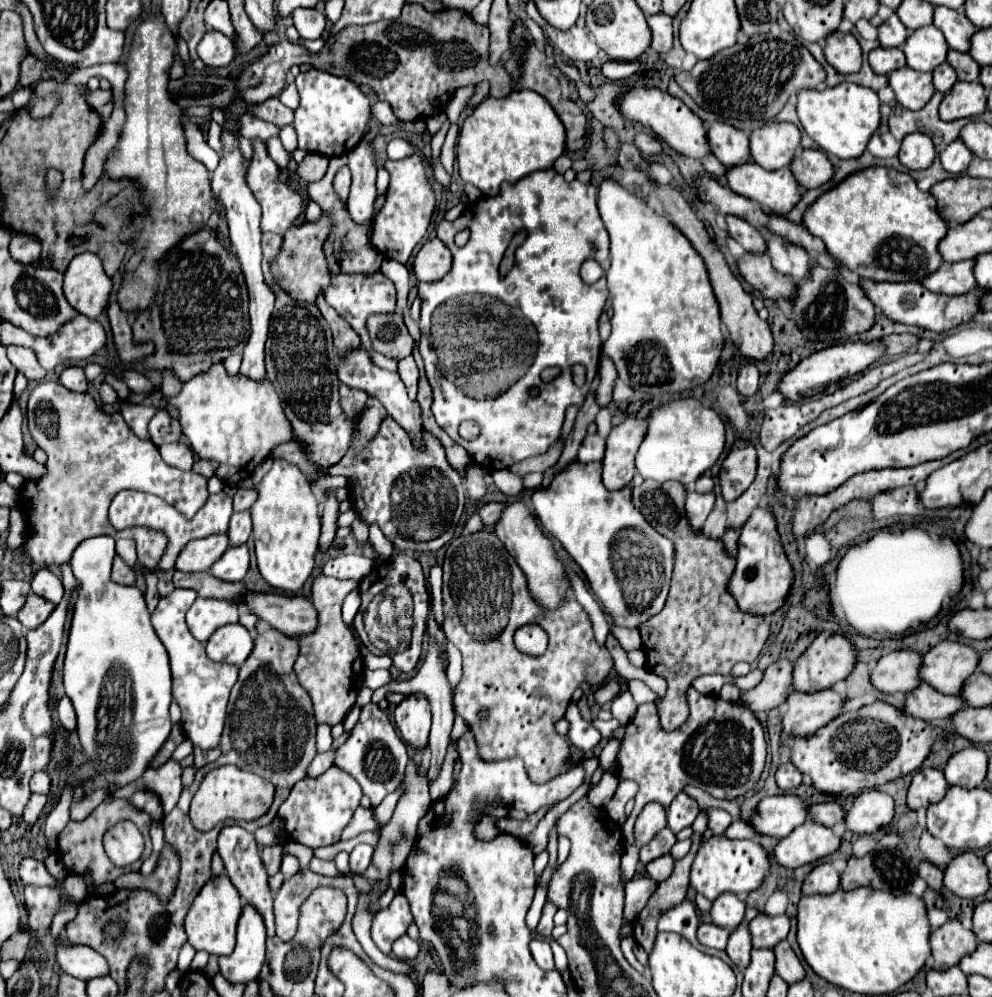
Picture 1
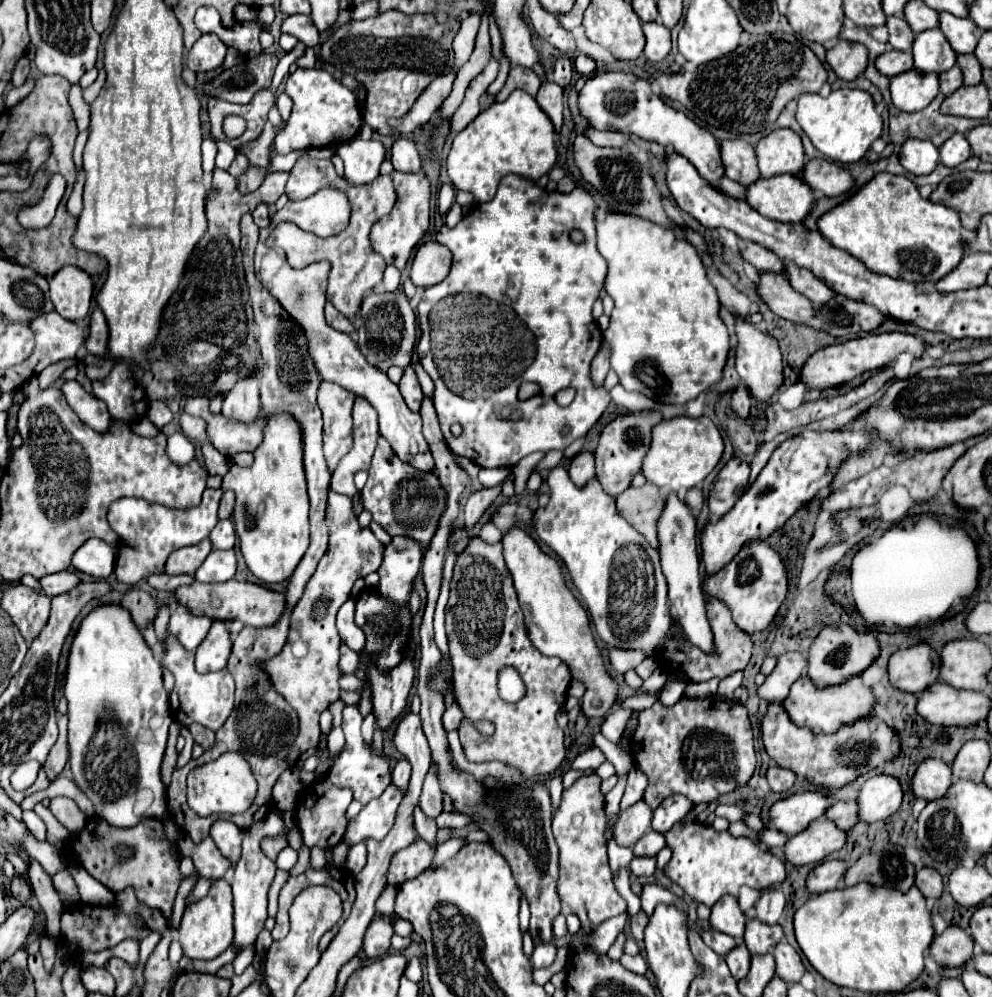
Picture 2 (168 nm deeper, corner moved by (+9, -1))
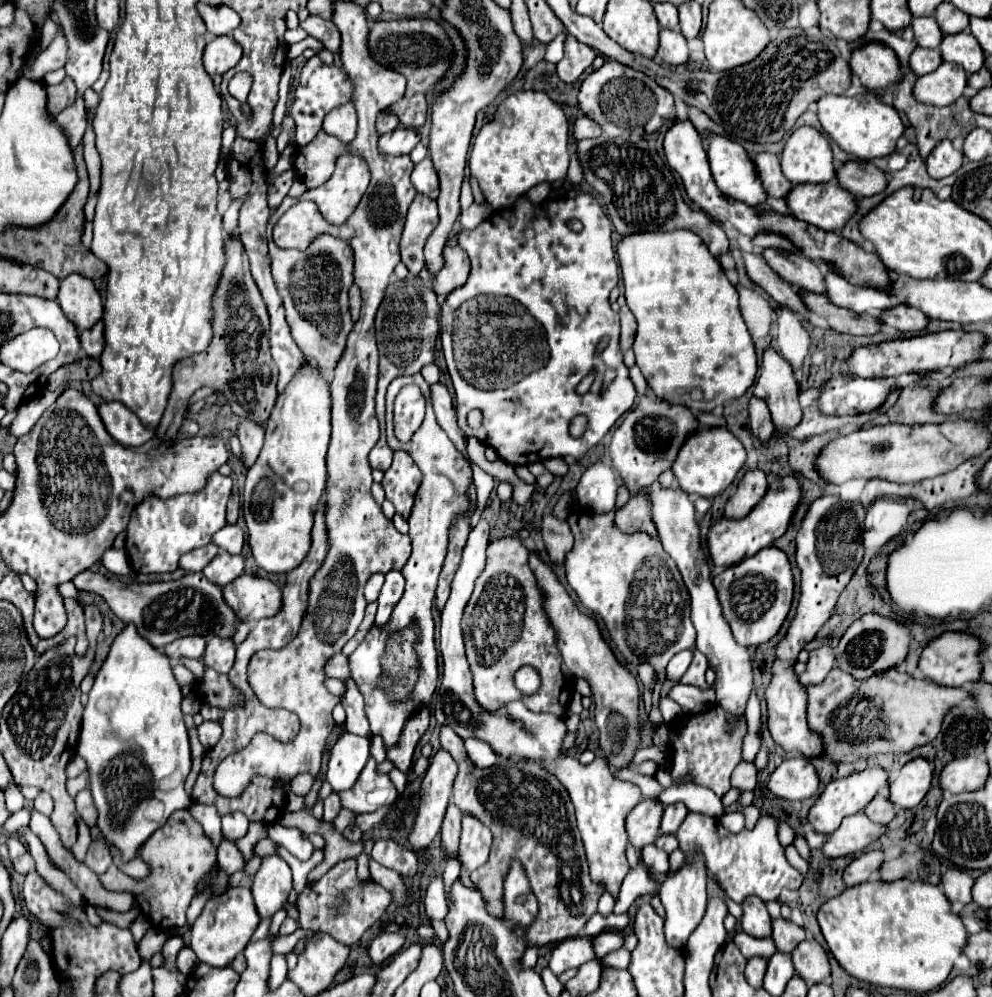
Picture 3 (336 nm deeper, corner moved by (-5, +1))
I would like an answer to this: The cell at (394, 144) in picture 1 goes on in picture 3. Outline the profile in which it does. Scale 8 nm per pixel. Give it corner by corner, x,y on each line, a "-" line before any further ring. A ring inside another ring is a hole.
426,157
422,163
418,163
412,171
412,183
416,187
416,191
436,199
438,197
438,175
436,175
436,169
432,165
432,161

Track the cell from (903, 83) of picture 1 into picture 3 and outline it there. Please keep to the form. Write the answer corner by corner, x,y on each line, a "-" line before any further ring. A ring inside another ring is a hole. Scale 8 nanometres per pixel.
942,63
936,71
918,77
914,85
914,99
924,105
944,107
954,103
964,87
966,87
968,73
954,63

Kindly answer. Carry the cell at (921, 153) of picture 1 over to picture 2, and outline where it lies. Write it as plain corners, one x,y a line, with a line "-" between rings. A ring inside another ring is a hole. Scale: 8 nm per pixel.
908,139
898,157
904,169
914,175
930,175
938,165
938,149
920,139

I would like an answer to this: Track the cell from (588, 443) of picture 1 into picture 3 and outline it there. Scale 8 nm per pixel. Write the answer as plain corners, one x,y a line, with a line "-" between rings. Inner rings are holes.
606,461
592,463
580,477
574,489
574,501
578,509
604,513
614,507
618,481
614,469

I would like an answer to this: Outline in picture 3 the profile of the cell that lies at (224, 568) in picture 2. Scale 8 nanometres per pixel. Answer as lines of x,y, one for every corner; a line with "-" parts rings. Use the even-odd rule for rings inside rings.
220,551
202,571
210,583
228,585
244,573
244,557

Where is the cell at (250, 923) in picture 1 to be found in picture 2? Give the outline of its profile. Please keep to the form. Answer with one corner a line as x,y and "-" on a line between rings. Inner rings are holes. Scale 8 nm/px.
270,811
260,823
256,823
256,827
246,829
244,833
244,843
242,843
242,855
234,867
234,879
232,879
232,891
234,891
234,945
238,945
240,949
252,945
258,937
258,933
264,929
264,921
268,917
266,907
268,907
268,891
270,885
274,881
276,875
276,863
272,859
268,859
262,849
260,849
260,841
266,835
278,835
282,831
282,819
278,815
278,811

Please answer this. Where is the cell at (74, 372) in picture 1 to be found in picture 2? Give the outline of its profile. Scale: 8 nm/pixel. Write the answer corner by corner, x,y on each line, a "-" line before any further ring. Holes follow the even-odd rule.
66,381
62,385
62,391
66,395
68,405
76,411
76,415
92,427
96,433
106,433
112,427
112,417
108,413
108,407
104,401
96,399
94,395
88,395
76,381

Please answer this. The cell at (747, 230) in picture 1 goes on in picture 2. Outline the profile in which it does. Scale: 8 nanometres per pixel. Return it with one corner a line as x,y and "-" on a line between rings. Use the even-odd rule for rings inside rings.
740,241
740,251
742,251
742,259
752,263
760,273
784,273
786,265
784,261
774,255
772,251
768,251
766,247
758,245
758,243
750,243
750,241

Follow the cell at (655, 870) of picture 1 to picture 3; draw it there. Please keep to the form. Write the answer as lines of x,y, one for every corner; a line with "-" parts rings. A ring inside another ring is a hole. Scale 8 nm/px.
646,845
642,849
642,861
652,875
668,873
668,853
658,849
656,845

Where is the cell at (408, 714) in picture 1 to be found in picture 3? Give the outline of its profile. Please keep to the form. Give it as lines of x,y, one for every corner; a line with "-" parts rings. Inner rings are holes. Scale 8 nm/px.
438,749
432,757
430,757
430,767
422,779
422,787
420,787
420,799
418,799
418,807
416,807
416,817
414,817
414,825
412,831
408,835
408,843
414,849
426,849
432,839
436,837
436,833
440,831
440,823
444,819
446,813
446,805
450,801
452,795
452,781
456,775
456,761
452,759
452,755
444,749

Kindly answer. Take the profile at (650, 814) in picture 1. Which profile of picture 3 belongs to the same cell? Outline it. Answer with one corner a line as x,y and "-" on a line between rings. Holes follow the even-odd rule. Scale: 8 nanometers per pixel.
644,799
628,813
626,833
628,833
628,841
636,849
642,849
644,845
656,841
660,833
662,813
664,813
664,807
656,799

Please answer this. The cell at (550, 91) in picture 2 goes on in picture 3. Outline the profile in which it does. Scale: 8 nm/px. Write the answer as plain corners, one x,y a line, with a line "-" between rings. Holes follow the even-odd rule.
572,151
572,155
570,155
568,179
570,179
570,183
574,183
574,185
578,185
578,183
582,181
582,167
580,167
580,161
578,161
578,155
576,155
576,151

